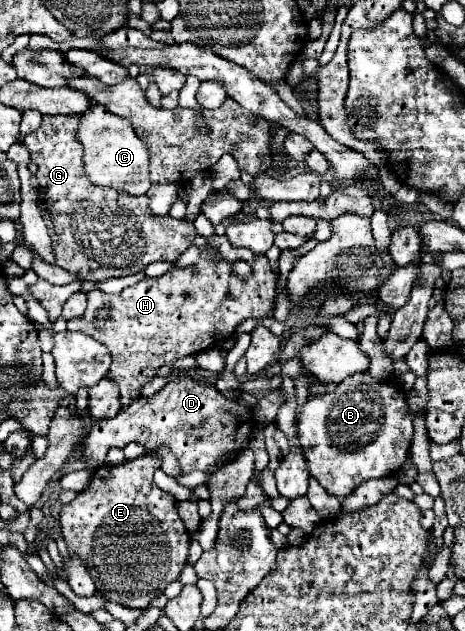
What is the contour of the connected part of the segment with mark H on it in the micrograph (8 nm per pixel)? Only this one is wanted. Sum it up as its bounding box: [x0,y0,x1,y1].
[68,235,276,405]

